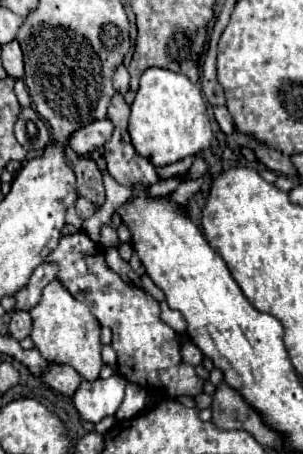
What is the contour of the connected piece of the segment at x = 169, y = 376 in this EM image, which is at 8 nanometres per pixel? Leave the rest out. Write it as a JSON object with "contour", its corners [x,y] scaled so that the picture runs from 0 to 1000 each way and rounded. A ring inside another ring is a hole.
{"contour":[[[261,507],[248,515],[201,520],[195,542],[149,568],[149,577],[182,577],[195,586],[188,617],[221,630],[221,643],[267,665],[281,661],[327,714],[373,727],[366,762],[386,775],[399,828],[465,855],[538,855],[558,877],[591,868],[650,872],[663,863],[670,837],[650,833],[637,806],[604,802],[597,758],[578,727],[525,700],[525,665],[465,634],[406,621],[393,604],[353,586],[340,542]]]}

